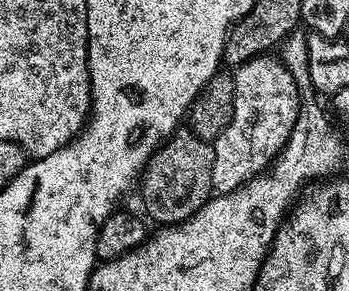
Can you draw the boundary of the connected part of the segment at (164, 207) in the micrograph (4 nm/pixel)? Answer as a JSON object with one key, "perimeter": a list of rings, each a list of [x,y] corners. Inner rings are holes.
{"perimeter":[[[178,131],[153,154],[145,172],[139,178],[139,193],[145,200],[145,209],[158,222],[158,226],[177,225],[180,221],[187,221],[195,215],[214,196],[211,183],[211,167],[215,167],[215,151],[210,142],[199,139],[191,131]]]}

